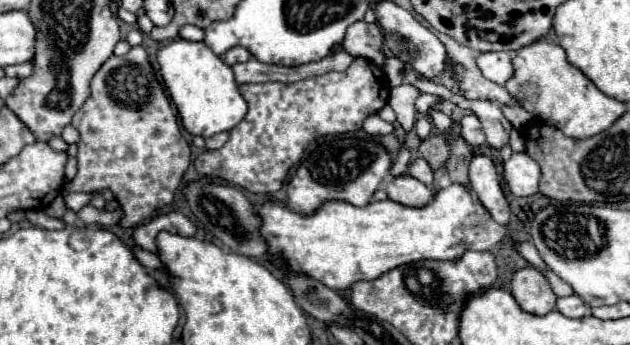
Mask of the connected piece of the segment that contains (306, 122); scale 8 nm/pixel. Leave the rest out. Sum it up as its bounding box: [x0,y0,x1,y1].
[196,59,390,193]

